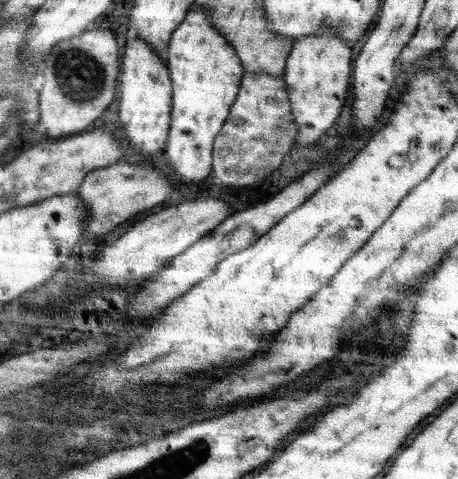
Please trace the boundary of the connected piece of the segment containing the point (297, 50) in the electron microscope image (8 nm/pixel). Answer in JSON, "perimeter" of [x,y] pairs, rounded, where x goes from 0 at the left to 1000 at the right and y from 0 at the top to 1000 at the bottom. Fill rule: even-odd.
{"perimeter":[[[721,61],[681,69],[640,88],[622,136],[620,171],[638,219],[642,257],[653,263],[648,303],[668,307],[699,290],[740,246],[753,217],[766,207],[764,127],[769,92],[742,81]]]}

